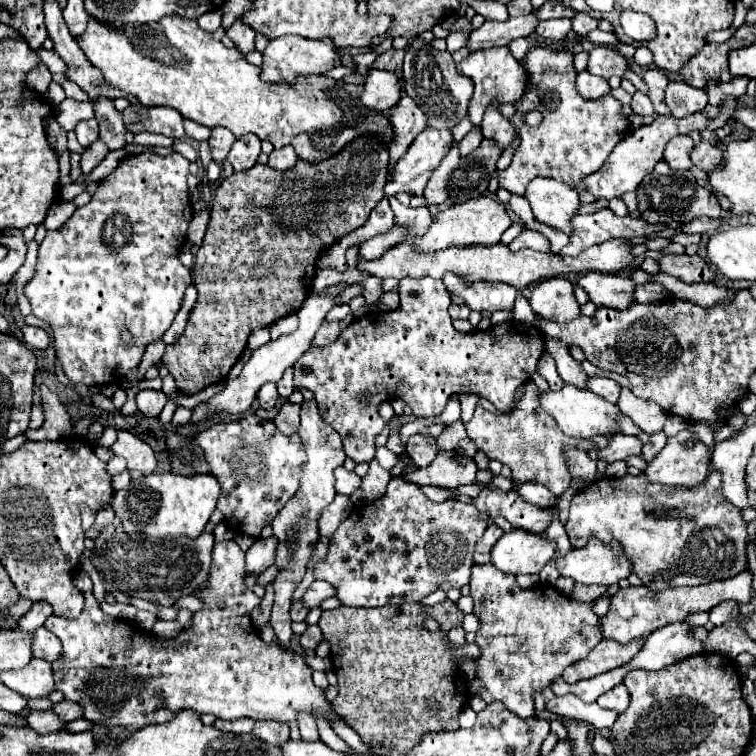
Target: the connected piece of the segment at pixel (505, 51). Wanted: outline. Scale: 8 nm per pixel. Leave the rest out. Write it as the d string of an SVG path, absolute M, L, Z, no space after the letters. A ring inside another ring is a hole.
M493 47L493 49L483 49L483 51L473 51L467 59L457 63L457 73L469 77L475 83L475 93L469 101L469 119L473 125L479 125L485 113L485 105L491 101L497 103L507 103L507 101L517 101L525 93L527 87L527 73L525 69L517 63L517 59L511 55L509 47Z

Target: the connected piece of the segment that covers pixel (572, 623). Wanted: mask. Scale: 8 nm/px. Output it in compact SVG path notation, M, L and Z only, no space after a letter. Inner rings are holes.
M473 565L471 569L471 597L475 601L475 615L481 621L481 629L477 631L477 645L481 649L481 657L477 659L477 677L483 681L483 697L487 703L503 701L513 713L519 717L533 715L533 693L549 687L549 683L561 677L563 669L579 659L583 659L599 641L601 633L597 629L599 617L593 611L591 603L583 603L571 597L561 595L555 587L537 585L531 589L521 589L515 583L515 575L505 575L493 565Z

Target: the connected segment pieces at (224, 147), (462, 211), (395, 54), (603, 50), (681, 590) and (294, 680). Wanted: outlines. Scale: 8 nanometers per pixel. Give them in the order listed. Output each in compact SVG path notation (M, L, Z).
M215 127L213 129L213 133L209 137L209 147L211 147L211 155L213 155L215 163L223 165L223 161L225 161L225 157L227 157L227 153L229 153L235 139L237 137L225 127Z
M485 193L481 197L463 201L463 203L453 203L447 209L439 211L427 229L425 235L417 235L413 239L413 247L421 253L435 253L441 251L449 245L495 245L501 241L501 235L511 227L511 217L507 209L495 201L493 195Z
M387 49L385 53L377 55L377 59L373 61L373 65L369 65L369 69L383 69L383 71L391 71L391 73L397 73L399 79L403 79L403 71L401 71L401 65L403 65L403 51L401 49Z
M597 45L589 51L589 63L587 63L587 71L591 75L599 75L609 79L611 75L623 77L623 71L627 69L627 61L623 55L619 55L617 51L605 47L605 45Z
M743 571L731 579L711 581L707 585L697 585L697 587L677 587L677 589L665 589L665 591L651 591L643 585L627 587L627 589L619 589L611 597L611 607L609 607L607 615L599 621L599 627L603 629L601 631L603 639L613 639L621 645L627 645L633 639L647 637L655 629L661 629L663 625L683 623L689 613L709 611L713 605L719 605L721 601L727 601L727 599L745 603L745 601L749 601L751 595L753 595L751 577L747 571Z
M221 541L221 543L215 543L215 549L213 549L213 561L211 561L211 567L209 567L209 579L205 585L201 585L199 589L195 589L191 595L201 599L203 601L203 609L195 611L193 617L191 617L191 623L189 627L181 629L177 637L171 637L171 639L161 639L161 637L139 637L137 633L137 627L135 623L131 621L119 621L119 619L111 619L107 617L101 609L99 609L99 603L97 599L93 597L93 593L85 593L85 607L81 611L81 615L77 619L67 619L67 617L57 617L57 615L51 615L47 621L45 621L45 627L55 633L59 639L61 639L61 645L63 645L63 651L61 655L53 661L53 677L55 677L55 689L61 691L65 695L65 699L69 701L75 701L83 707L83 719L95 723L95 725L105 725L105 727L135 727L137 725L145 725L145 721L165 721L165 717L173 717L173 713L177 709L191 709L199 715L203 713L211 713L219 719L239 719L239 717L251 717L251 719L277 719L277 721L295 721L297 719L297 713L299 711L309 711L311 715L319 713L321 717L325 719L333 719L333 711L331 711L331 705L329 701L325 699L325 693L323 689L315 687L313 681L311 681L311 669L305 665L303 661L303 655L299 653L293 653L293 651L283 651L279 645L275 643L265 643L259 635L259 629L251 623L251 617L249 613L261 603L261 599L245 587L243 583L245 579L245 551L235 543L235 541Z

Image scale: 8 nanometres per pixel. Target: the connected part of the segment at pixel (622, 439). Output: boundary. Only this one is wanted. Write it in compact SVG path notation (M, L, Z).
M619 433L609 441L609 445L605 449L599 451L599 459L613 463L613 461L623 461L631 455L641 455L641 451L643 451L643 441L639 437Z

